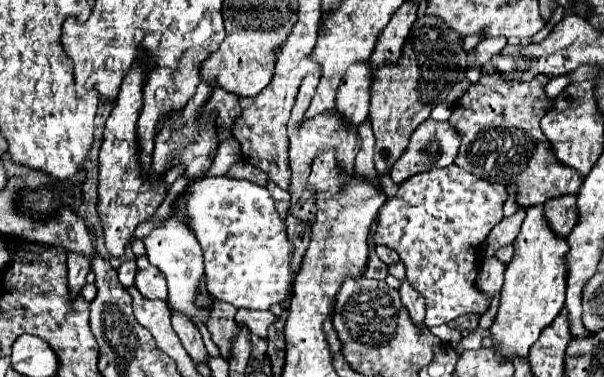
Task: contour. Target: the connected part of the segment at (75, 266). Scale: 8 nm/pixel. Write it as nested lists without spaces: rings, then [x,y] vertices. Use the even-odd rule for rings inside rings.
[[[68,253],[68,289],[70,289],[72,301],[82,293],[88,271],[90,271],[90,263],[84,255]]]

